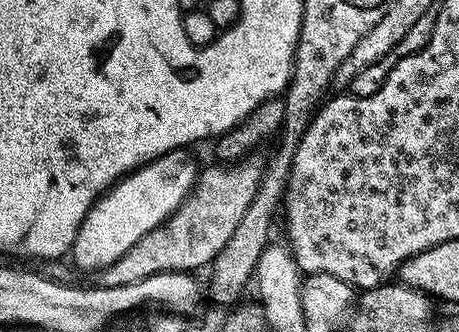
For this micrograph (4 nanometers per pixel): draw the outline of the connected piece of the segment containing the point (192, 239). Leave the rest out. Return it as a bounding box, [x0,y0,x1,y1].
[93,157,264,287]

